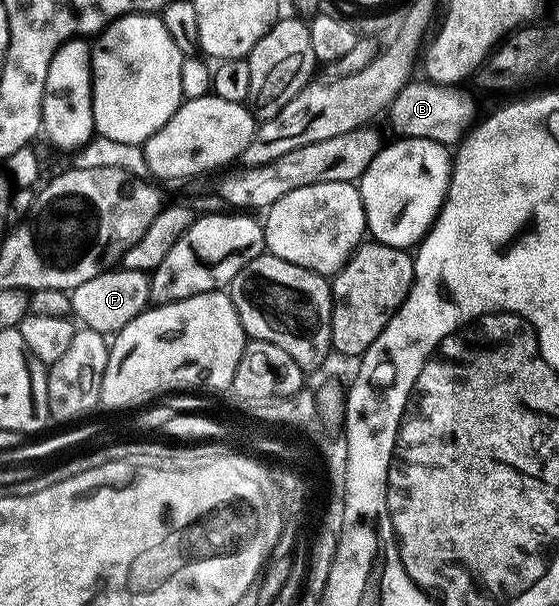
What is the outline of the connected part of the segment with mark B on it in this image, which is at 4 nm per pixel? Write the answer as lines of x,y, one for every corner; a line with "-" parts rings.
428,79
420,80
410,80
403,91
395,95
387,110
390,127
398,138
435,139
440,145
456,146
474,124
472,99
452,85
434,85

